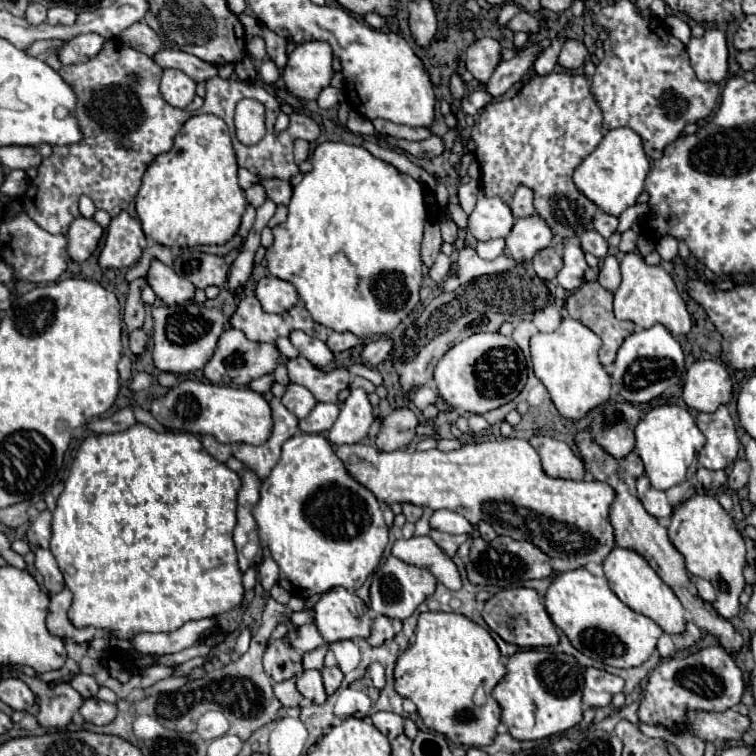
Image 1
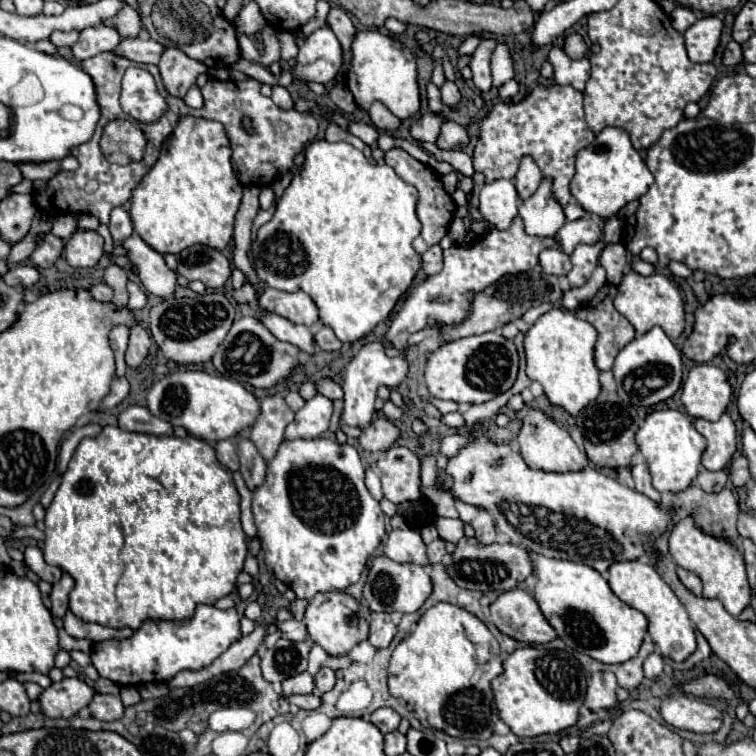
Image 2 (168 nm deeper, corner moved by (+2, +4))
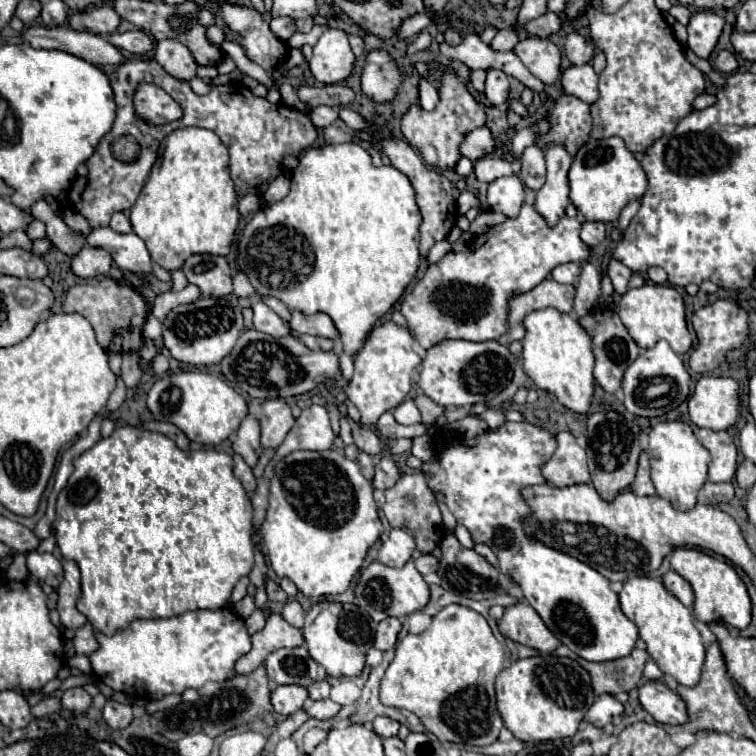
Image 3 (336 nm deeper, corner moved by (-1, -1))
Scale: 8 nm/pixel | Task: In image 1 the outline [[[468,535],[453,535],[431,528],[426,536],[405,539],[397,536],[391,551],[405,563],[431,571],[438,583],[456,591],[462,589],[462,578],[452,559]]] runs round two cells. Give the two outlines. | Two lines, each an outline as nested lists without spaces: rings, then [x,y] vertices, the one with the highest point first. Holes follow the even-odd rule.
[[[431,528],[428,535],[439,545],[439,547],[441,547],[441,549],[443,549],[444,554],[452,558],[457,554],[457,549],[459,549],[461,544],[468,538],[467,534],[453,535],[452,533],[438,531],[434,528]]]
[[[428,534],[413,536],[412,539],[397,536],[391,551],[394,557],[405,563],[431,571],[438,583],[443,583],[446,588],[453,591],[462,589],[462,578],[457,564],[453,563],[452,557],[444,554],[443,549]]]

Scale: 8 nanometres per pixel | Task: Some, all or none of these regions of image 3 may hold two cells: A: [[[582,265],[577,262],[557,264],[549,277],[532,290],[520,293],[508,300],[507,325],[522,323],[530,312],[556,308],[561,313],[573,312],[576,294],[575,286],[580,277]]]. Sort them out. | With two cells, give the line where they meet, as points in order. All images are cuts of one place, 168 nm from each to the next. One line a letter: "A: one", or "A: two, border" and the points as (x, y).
A: two, border (550, 276), (560, 283), (574, 286)

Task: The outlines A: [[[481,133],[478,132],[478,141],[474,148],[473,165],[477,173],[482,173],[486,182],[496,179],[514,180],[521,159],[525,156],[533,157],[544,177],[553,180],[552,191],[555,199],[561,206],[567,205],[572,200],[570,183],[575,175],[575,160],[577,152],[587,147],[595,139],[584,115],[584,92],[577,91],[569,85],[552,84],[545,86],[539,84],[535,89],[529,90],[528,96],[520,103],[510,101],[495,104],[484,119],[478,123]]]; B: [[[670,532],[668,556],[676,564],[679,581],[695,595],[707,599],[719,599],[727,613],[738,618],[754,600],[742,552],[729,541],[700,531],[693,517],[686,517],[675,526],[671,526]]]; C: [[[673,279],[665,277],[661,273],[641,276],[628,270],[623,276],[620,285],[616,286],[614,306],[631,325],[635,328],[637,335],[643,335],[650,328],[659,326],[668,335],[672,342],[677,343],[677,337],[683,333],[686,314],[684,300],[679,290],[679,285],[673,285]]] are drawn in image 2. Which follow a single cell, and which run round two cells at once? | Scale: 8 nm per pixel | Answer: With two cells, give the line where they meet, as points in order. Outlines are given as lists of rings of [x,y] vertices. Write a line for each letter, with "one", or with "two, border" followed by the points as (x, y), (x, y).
A: one
B: two, border (676, 566), (690, 570), (701, 581), (702, 595)
C: one

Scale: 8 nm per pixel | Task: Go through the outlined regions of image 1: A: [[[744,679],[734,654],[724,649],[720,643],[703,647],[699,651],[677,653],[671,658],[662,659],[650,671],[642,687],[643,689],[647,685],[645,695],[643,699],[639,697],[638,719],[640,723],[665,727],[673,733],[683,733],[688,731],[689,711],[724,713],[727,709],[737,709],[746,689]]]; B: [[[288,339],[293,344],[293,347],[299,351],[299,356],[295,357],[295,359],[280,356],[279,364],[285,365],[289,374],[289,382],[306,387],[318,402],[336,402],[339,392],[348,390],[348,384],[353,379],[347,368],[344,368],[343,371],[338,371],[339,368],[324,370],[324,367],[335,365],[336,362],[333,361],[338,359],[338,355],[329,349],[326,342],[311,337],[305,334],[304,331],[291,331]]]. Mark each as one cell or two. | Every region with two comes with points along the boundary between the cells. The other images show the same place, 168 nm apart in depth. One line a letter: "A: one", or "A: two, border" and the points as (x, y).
A: one
B: two, border (299, 356), (302, 355), (317, 367), (323, 368)

